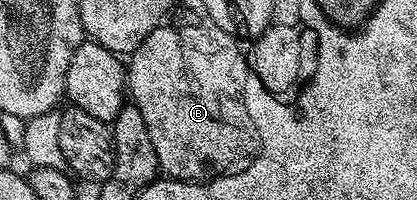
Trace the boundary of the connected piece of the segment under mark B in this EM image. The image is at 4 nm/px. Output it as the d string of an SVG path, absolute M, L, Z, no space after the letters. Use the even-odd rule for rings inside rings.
M158 26L155 31L153 31L151 34L147 34L147 38L140 44L140 46L137 48L137 51L135 53L135 56L130 57L127 62L127 92L128 95L131 97L132 103L136 106L136 108L139 110L139 114L143 114L143 122L147 122L147 134L151 134L151 146L155 146L155 154L157 155L157 163L159 165L160 171L164 173L168 179L174 181L174 182L208 182L210 180L216 180L219 176L224 176L227 173L230 173L233 169L236 169L238 167L237 164L240 162L241 159L244 158L245 155L251 152L251 129L249 126L249 119L247 118L247 110L243 110L243 93L241 92L241 88L243 87L243 82L249 80L249 75L246 73L246 63L244 59L239 55L238 51L238 45L237 45L237 39L234 36L234 33L231 32L225 32L223 29L216 27L216 26L208 26L209 28L205 28L202 30L202 32L196 32L193 28L185 28L182 30L182 32L179 32L175 28L165 28L166 26ZM181 50L187 50L187 54L191 54L193 56L193 60L201 60L201 58L205 58L211 66L207 66L207 76L203 78L203 76L197 76L197 72L191 72L191 68L187 68L187 66L183 66L183 60L181 60L181 56L187 56L185 52L181 52Z

